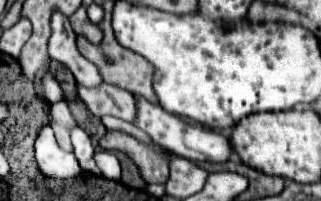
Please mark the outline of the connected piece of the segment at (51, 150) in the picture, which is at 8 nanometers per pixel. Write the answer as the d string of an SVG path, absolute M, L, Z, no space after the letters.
M50 124L42 126L36 138L36 162L40 170L52 178L76 178L80 174L80 166L74 154L64 152L60 146L56 146Z

